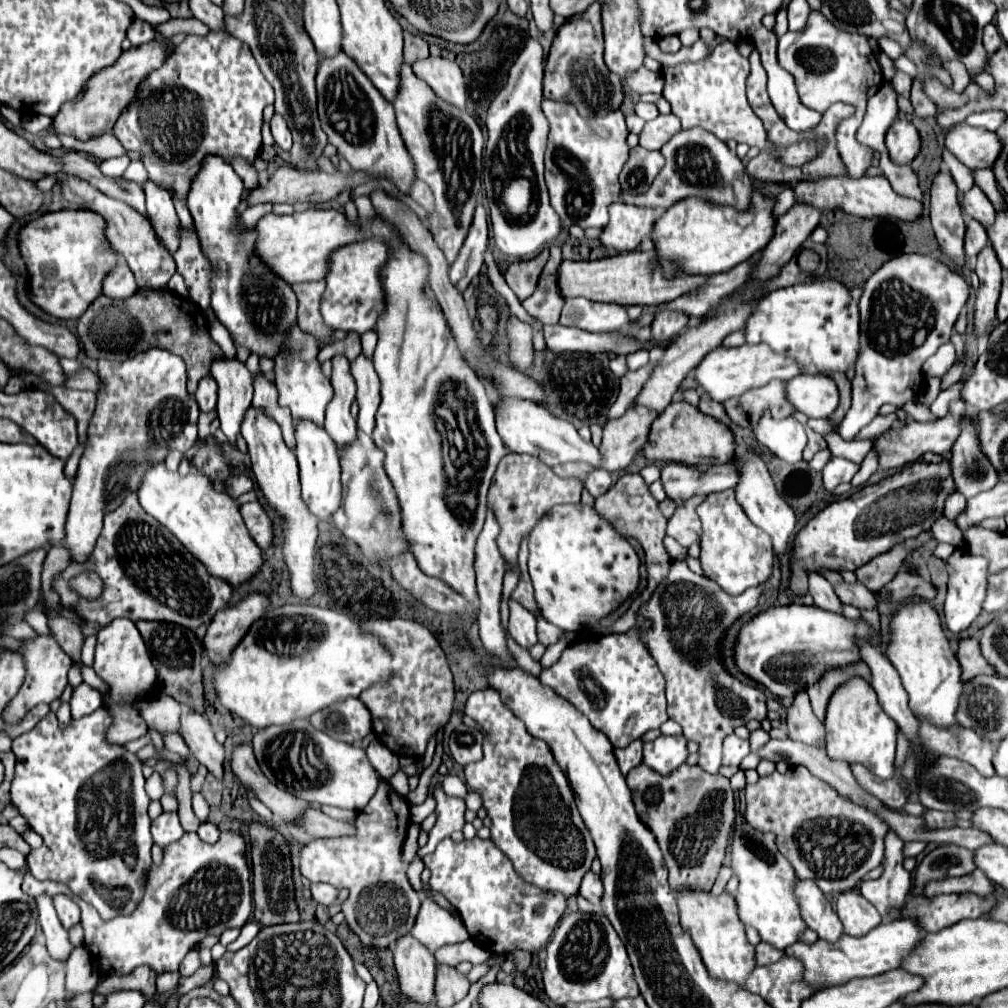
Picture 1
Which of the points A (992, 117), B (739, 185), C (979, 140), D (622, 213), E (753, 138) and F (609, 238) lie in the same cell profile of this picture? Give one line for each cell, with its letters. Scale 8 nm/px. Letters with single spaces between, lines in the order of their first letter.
A
B
C
D F
E

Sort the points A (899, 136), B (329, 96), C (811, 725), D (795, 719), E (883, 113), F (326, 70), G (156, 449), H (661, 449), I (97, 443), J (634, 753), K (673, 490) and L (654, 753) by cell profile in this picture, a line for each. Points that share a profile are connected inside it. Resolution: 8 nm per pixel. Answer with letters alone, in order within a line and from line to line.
A
B F
C D
E
G I
H
J
K
L

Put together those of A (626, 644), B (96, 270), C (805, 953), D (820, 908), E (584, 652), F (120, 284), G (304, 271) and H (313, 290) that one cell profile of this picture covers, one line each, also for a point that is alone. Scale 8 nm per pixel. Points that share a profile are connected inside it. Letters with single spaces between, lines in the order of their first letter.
A E
B
C
D
F
G
H

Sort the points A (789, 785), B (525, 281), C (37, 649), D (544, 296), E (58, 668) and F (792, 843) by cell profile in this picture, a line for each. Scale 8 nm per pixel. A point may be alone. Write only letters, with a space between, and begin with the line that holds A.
A F
B
C E
D

